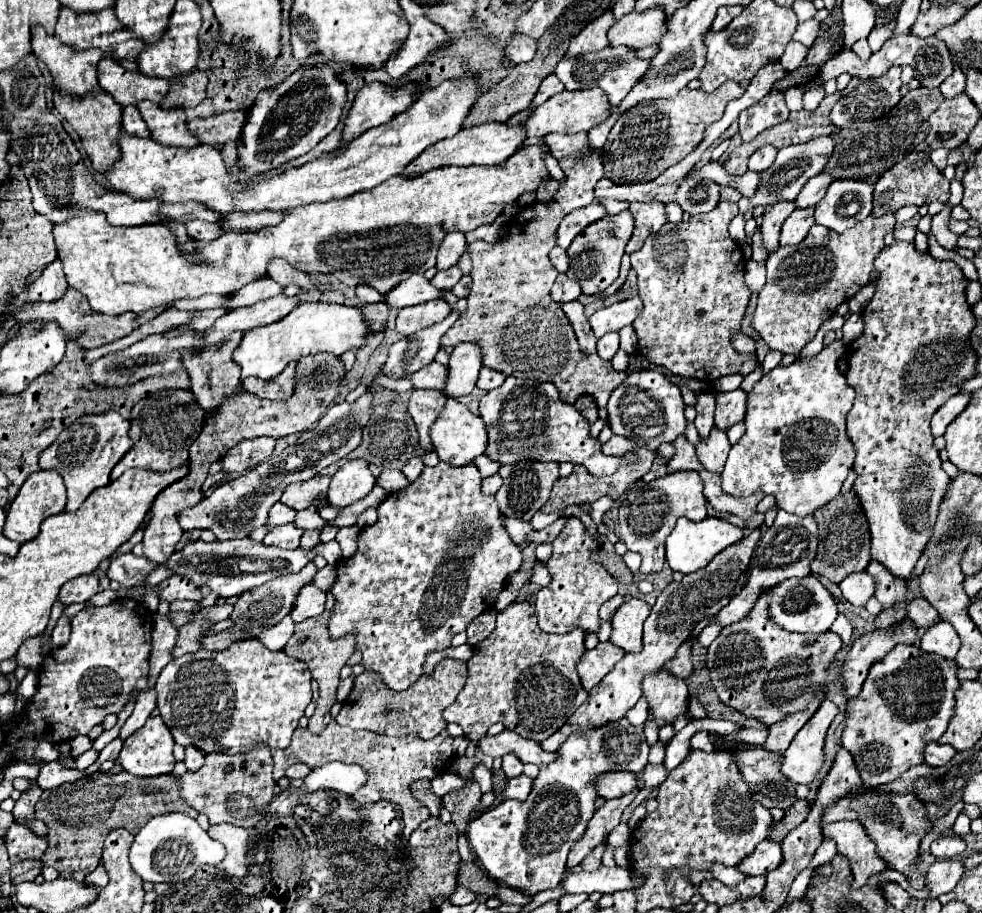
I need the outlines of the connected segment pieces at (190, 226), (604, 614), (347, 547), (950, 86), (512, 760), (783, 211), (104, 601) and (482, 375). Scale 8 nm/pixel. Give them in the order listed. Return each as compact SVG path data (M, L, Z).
M191 220L185 224L189 236L193 236L195 240L215 240L215 236L219 236L221 232L217 232L217 224L209 224L209 222L203 222L203 220Z
M615 595L613 598L605 602L599 611L599 616L602 620L608 621L610 615L615 612L623 603L623 596Z
M347 526L347 528L339 528L337 532L337 542L341 548L343 558L349 558L357 552L357 536L359 536L359 526Z
M955 68L953 74L947 76L939 88L941 88L941 92L943 92L945 98L959 96L961 92L965 92L965 74L959 68Z
M505 754L505 758L503 758L503 772L505 772L509 778L519 776L519 774L523 772L521 760L519 760L517 756L513 756L513 754Z
M781 202L773 206L769 212L763 214L763 224L759 228L761 238L763 238L763 248L773 254L779 248L779 230L781 224L789 218L789 214L795 210L795 202Z
M109 587L93 596L87 602L87 606L104 606L110 604L117 599L117 593Z
M483 366L481 372L479 372L477 388L481 388L481 390L495 390L495 388L499 388L503 384L503 380L505 380L505 376L501 376L501 372Z

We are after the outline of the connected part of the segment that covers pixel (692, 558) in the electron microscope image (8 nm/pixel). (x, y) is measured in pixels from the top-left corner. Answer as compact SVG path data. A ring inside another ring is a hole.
M707 516L701 522L693 522L689 518L681 518L677 520L673 532L669 534L667 542L665 542L665 550L667 550L667 562L671 566L671 570L679 570L683 574L691 574L699 568L703 568L705 564L709 564L709 560L719 554L723 548L735 544L737 540L741 540L745 534L739 526L723 520L723 518L715 518L715 516Z

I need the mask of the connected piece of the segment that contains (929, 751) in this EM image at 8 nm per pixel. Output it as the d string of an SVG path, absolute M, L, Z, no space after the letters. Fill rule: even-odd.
M929 742L925 746L925 762L929 766L945 766L955 754L955 748L949 748L949 746L941 746L941 744L935 744L935 742Z

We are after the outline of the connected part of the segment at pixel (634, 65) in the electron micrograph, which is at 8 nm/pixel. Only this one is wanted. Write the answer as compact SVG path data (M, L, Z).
M605 48L599 52L583 54L583 56L563 56L555 68L555 74L565 84L565 90L587 90L587 88L601 88L611 104L619 104L627 92L637 84L637 80L645 74L649 60L635 58L635 50L629 48Z

